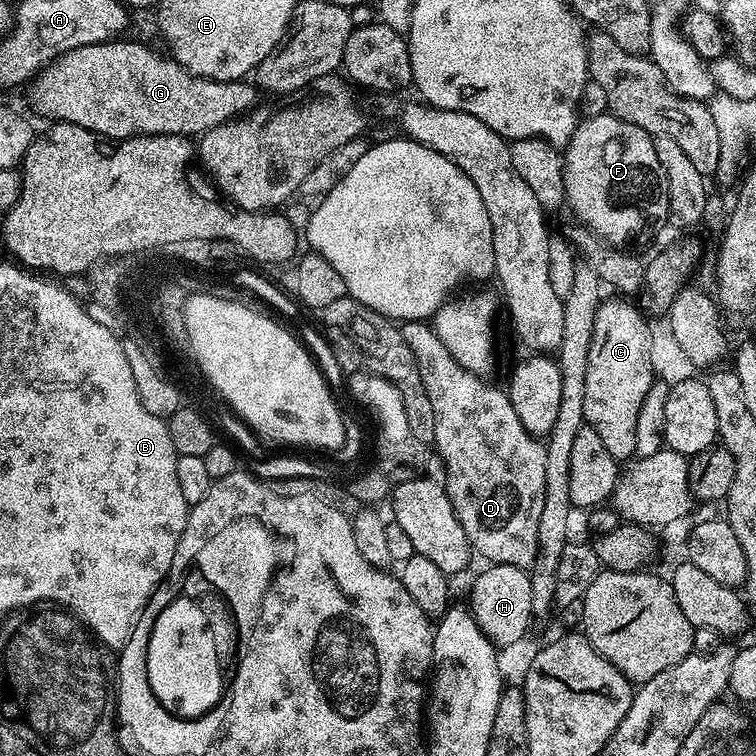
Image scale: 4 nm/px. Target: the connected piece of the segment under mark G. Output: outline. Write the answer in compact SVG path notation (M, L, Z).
M128 38L75 48L47 64L32 94L37 110L49 121L77 124L109 142L119 142L131 136L199 138L255 106L257 89L251 83L198 77L171 55L124 39Z

